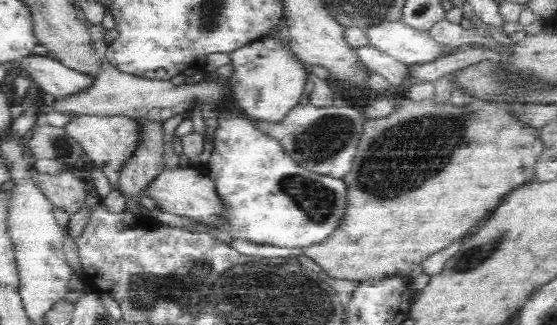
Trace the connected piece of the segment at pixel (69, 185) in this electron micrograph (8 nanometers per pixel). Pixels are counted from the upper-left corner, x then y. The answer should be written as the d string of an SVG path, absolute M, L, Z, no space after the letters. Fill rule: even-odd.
M63 171L55 174L36 172L35 179L56 209L70 216L83 209L86 195L85 184L72 172Z

